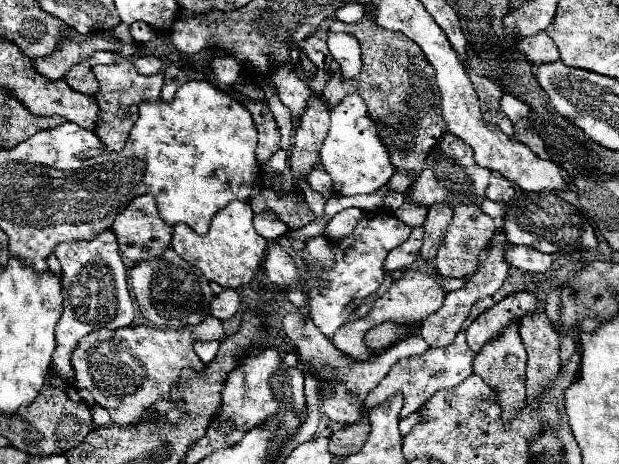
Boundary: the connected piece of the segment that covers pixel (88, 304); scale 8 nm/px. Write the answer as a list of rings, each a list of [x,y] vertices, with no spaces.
[[[102,231],[92,241],[60,243],[54,249],[54,253],[62,265],[64,311],[56,325],[56,349],[52,355],[52,371],[66,381],[74,381],[70,355],[78,339],[102,327],[128,327],[134,319],[134,303],[126,285],[126,267],[122,263],[118,241],[112,231]]]

